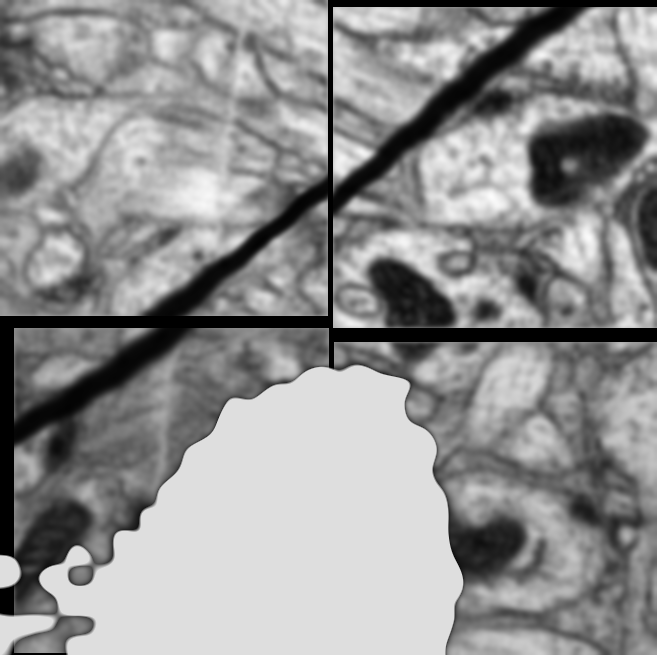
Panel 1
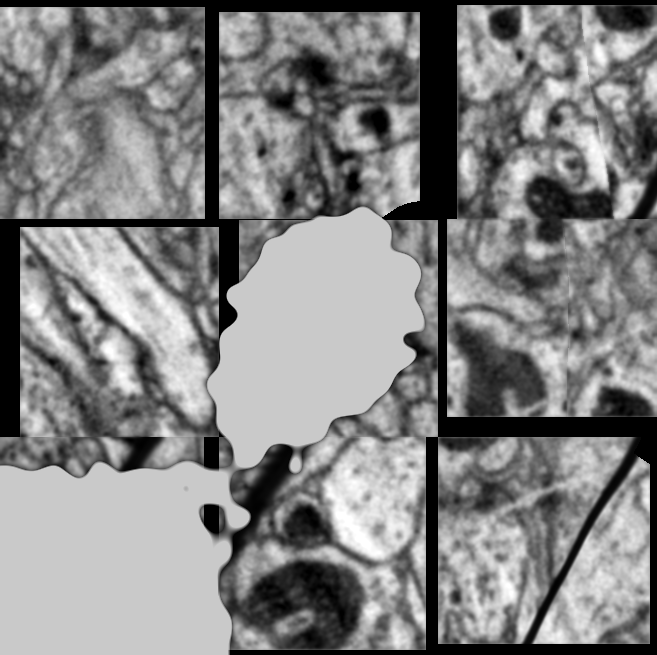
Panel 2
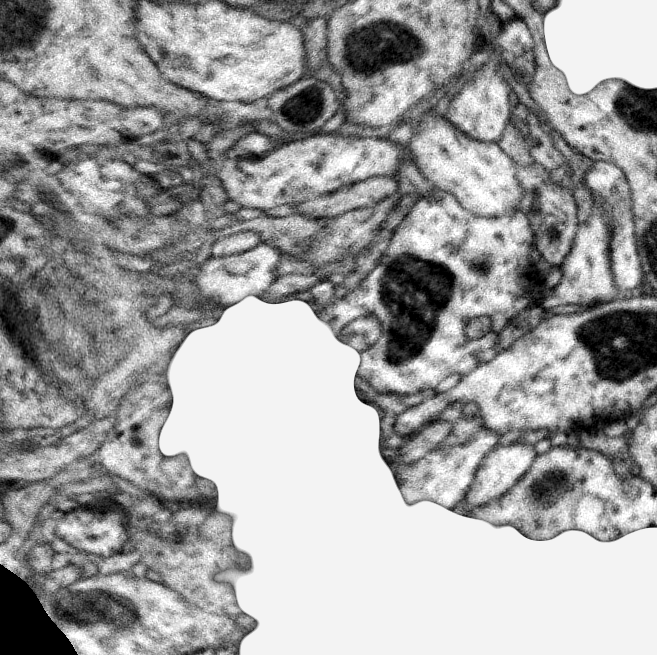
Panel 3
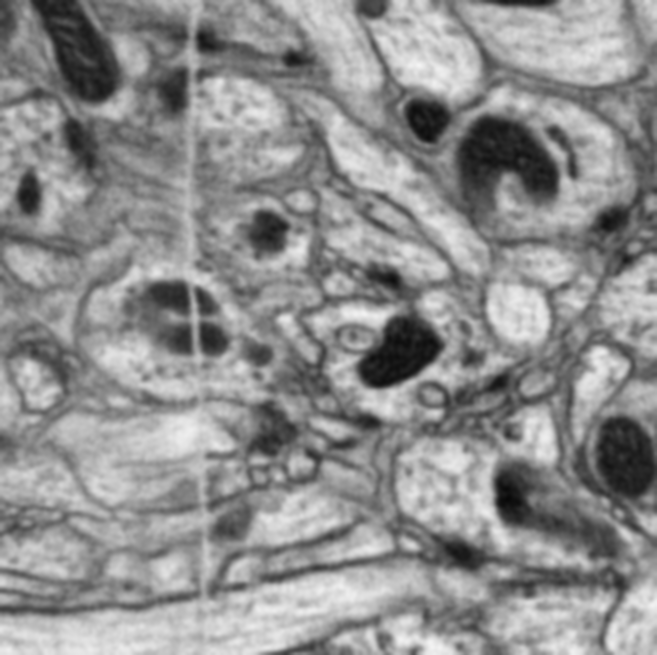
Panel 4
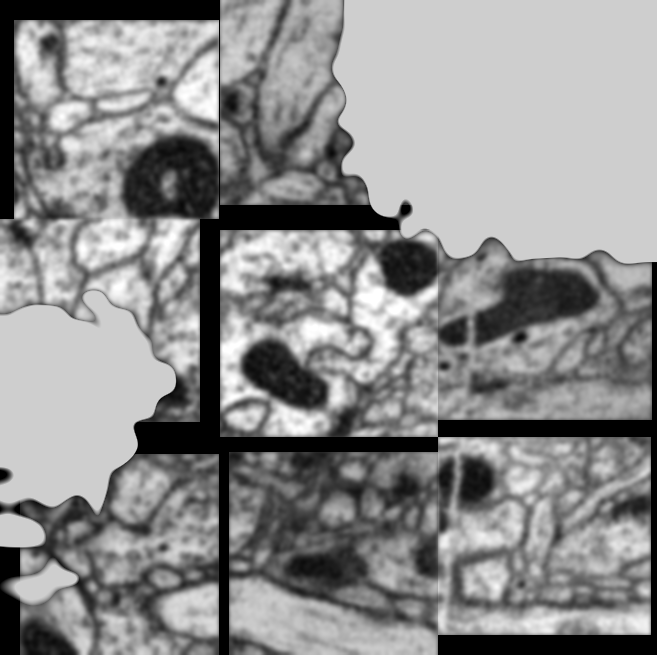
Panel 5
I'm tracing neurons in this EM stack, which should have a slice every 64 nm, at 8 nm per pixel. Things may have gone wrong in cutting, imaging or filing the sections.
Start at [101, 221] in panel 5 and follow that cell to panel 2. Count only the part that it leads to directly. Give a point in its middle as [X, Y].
[236, 28]

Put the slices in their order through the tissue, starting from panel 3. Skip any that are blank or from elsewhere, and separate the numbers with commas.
3, 1, 4, 2, 5

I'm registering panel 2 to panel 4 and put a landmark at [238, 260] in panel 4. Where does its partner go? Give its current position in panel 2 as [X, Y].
[585, 407]

